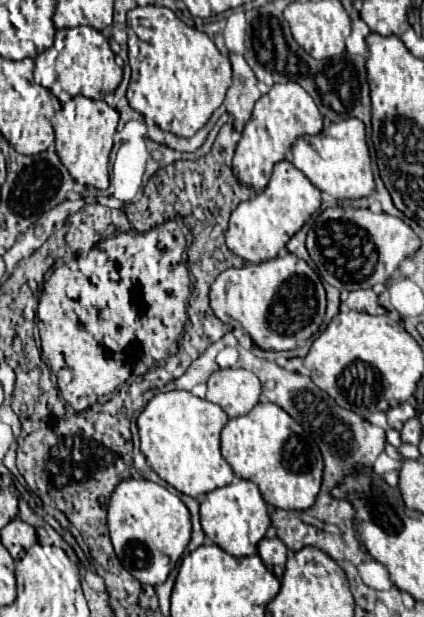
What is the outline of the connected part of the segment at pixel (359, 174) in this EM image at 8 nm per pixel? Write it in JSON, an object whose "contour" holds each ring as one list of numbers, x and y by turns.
{"contour":[[349,117,347,121,331,123,317,135,299,137,291,147,289,161,307,175,307,179,323,193,329,193,337,201,367,197,375,189,371,173,371,157,365,141,363,121]]}

